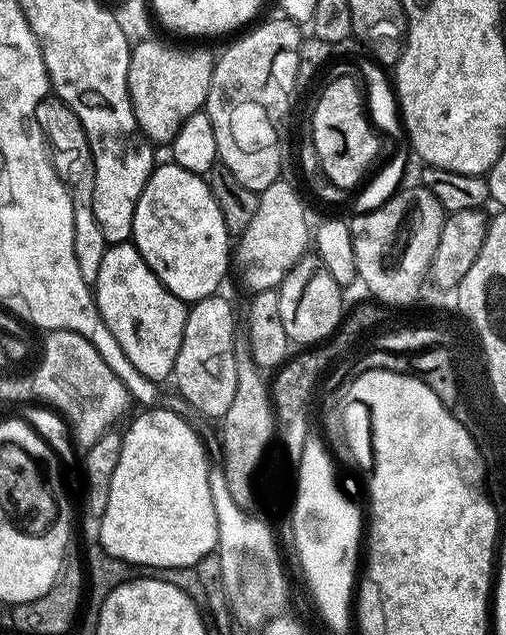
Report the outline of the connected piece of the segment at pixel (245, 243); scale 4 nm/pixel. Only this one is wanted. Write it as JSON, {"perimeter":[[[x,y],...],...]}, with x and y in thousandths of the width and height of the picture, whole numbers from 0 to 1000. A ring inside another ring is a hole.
{"perimeter":[[[567,282],[534,288],[512,307],[510,332],[494,345],[494,357],[472,369],[474,392],[482,397],[482,436],[492,457],[516,461],[528,455],[551,457],[557,439],[613,392],[613,354],[601,343],[601,317]]]}

